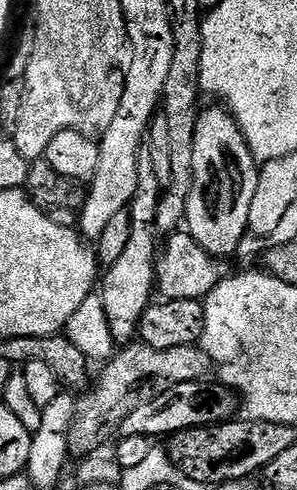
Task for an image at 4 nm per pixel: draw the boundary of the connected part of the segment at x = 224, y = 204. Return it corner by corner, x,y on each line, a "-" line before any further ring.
215,104
212,110
207,108
200,109
199,119
197,120
197,132
193,136
193,188
189,192
189,205
187,207
187,216
185,219
185,230
193,236
193,240
197,240
197,244
201,244
201,248
205,248
205,252
209,252
214,258
227,260
227,257
238,248
243,242
243,237
248,237
249,231
249,207
253,200
253,192
257,192
257,180
259,179
260,163
255,161
255,157
251,155
251,149
247,147
245,136
241,132
241,128
235,122
233,115
227,113
222,105

